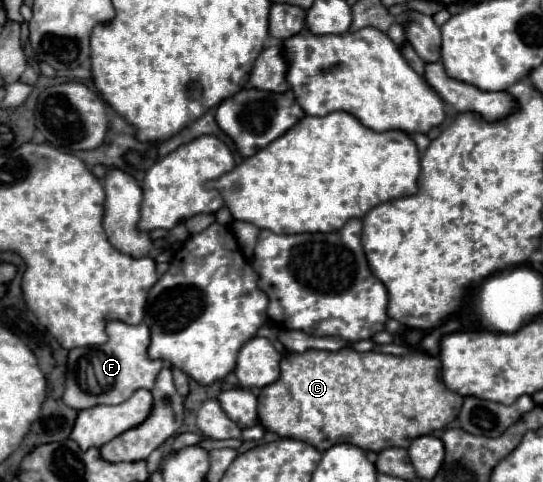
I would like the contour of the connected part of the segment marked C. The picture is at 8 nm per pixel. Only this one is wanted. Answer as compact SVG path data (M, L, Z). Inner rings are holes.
M348 346L338 352L324 350L306 350L304 354L290 352L280 362L280 380L260 390L258 416L262 426L266 426L268 430L284 438L308 442L320 452L340 442L348 442L362 450L374 452L380 452L390 446L408 448L414 438L448 426L462 408L464 398L448 390L440 380L442 380L440 358L420 351L412 351L402 356L366 352L366 358Z

